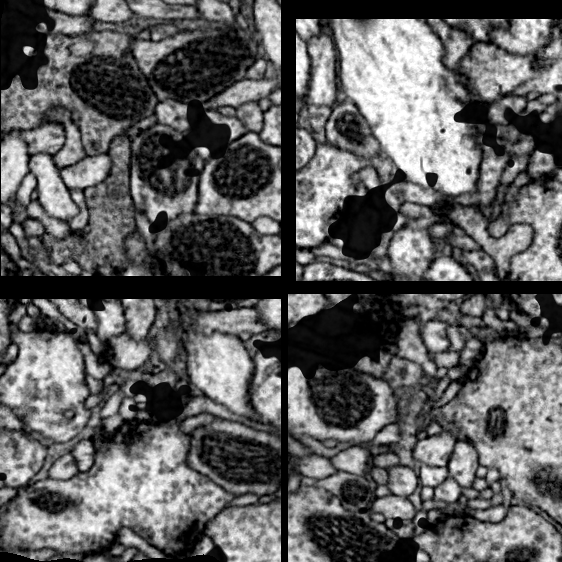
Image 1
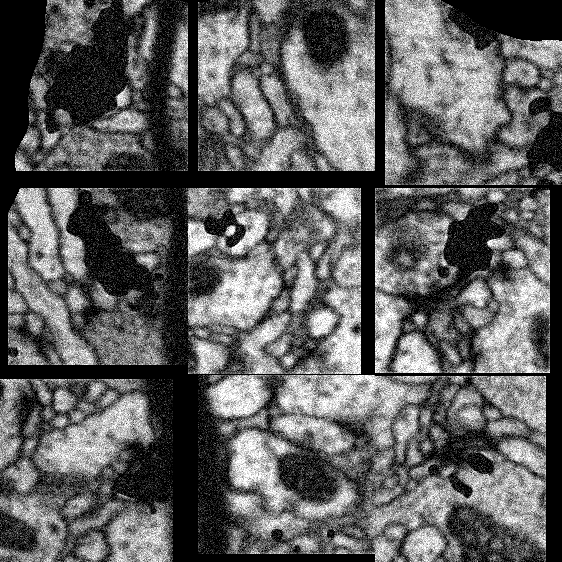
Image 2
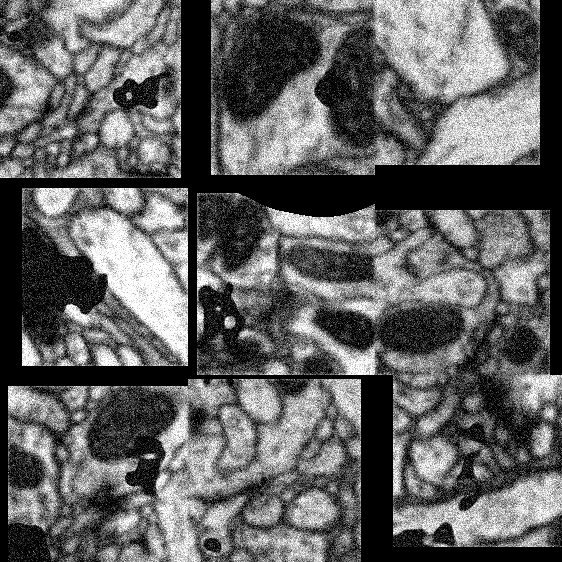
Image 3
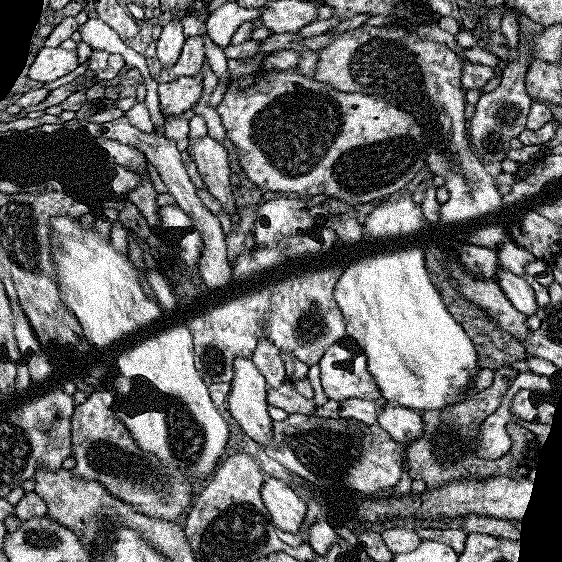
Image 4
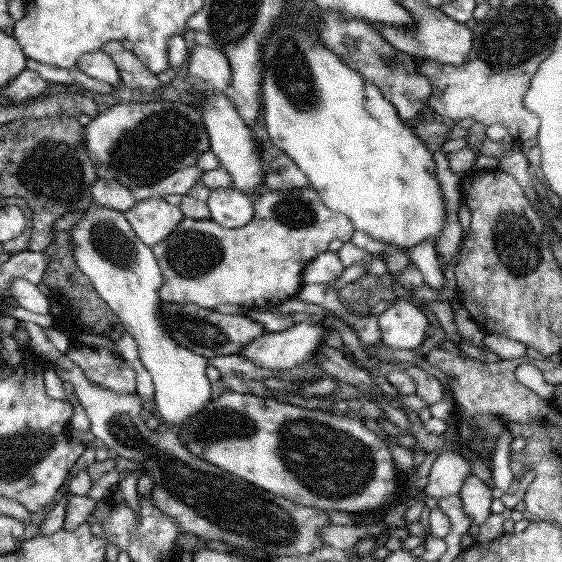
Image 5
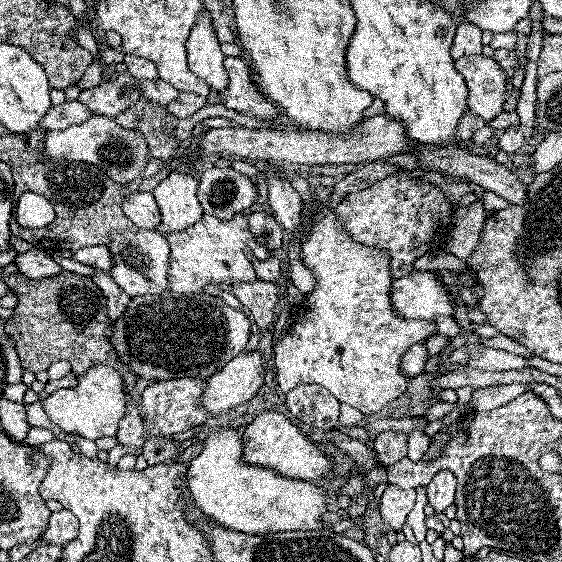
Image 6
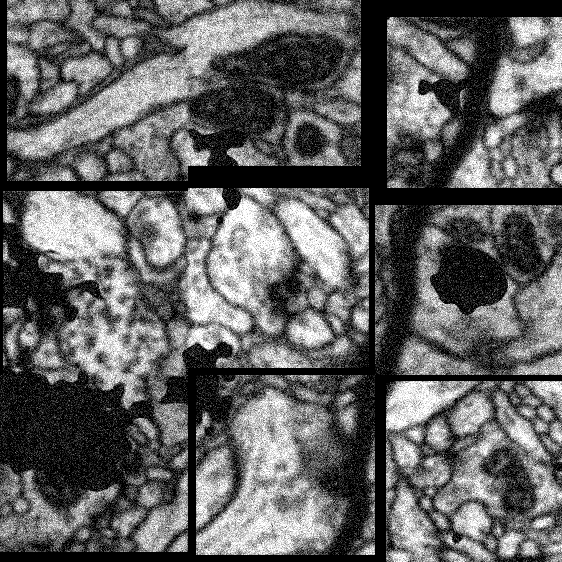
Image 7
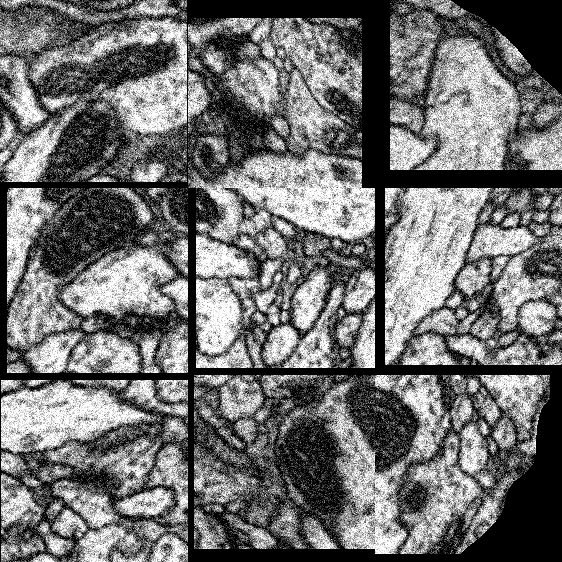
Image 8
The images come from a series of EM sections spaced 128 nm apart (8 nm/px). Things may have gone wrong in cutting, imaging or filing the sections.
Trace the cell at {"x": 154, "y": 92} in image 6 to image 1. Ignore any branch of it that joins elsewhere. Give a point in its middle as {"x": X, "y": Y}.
{"x": 155, "y": 8}

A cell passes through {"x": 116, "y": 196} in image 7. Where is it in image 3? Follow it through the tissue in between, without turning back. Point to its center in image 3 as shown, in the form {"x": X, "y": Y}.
{"x": 158, "y": 211}

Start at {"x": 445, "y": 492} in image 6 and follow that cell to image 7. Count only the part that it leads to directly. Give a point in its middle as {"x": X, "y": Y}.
{"x": 472, "y": 521}

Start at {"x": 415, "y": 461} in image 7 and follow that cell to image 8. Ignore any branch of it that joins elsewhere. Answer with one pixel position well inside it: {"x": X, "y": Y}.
{"x": 442, "y": 319}

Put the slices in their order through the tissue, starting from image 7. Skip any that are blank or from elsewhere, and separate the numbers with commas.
7, 8, 3, 4, 5, 1, 2, 6

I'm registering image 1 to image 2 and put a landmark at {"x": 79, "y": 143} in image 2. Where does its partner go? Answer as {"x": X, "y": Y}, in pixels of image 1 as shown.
{"x": 55, "y": 48}

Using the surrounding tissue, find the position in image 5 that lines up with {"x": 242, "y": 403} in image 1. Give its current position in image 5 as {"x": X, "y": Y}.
{"x": 212, "y": 444}

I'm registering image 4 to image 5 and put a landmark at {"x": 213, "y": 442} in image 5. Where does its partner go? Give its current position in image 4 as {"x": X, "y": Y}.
{"x": 385, "y": 147}

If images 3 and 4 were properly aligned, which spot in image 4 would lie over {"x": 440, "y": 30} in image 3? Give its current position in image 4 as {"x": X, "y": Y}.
{"x": 111, "y": 309}

